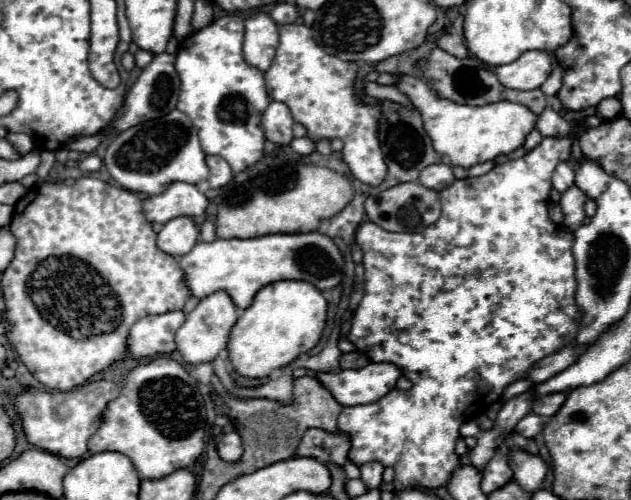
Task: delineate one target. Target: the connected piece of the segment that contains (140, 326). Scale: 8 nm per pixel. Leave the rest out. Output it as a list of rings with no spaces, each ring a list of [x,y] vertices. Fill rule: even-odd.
[[[183,311],[147,315],[131,327],[129,357],[155,357],[175,351],[175,331],[185,323]]]

